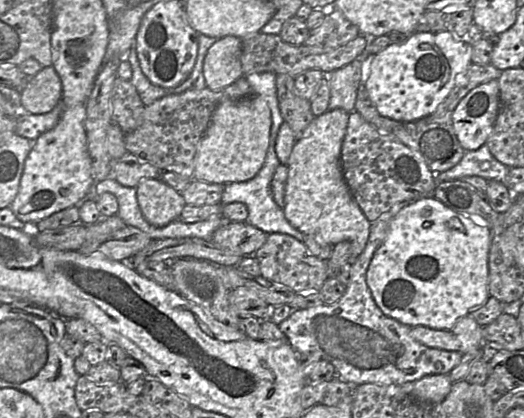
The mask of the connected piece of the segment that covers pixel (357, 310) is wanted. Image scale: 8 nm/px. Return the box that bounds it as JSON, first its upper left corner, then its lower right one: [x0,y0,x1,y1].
[278,201,463,386]

